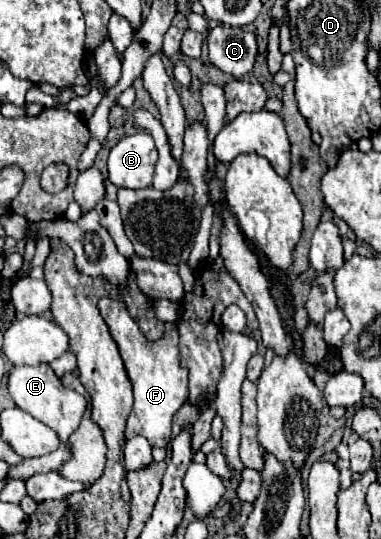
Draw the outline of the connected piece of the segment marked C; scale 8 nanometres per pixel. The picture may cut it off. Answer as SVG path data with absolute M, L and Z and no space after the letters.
M215 26L209 34L209 60L219 70L239 78L251 72L257 56L257 38L243 28Z

